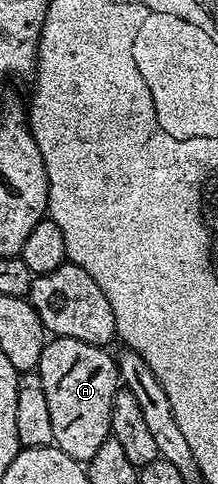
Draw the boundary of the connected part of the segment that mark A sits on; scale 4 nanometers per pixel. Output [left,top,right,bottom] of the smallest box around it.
[36,337,120,465]

